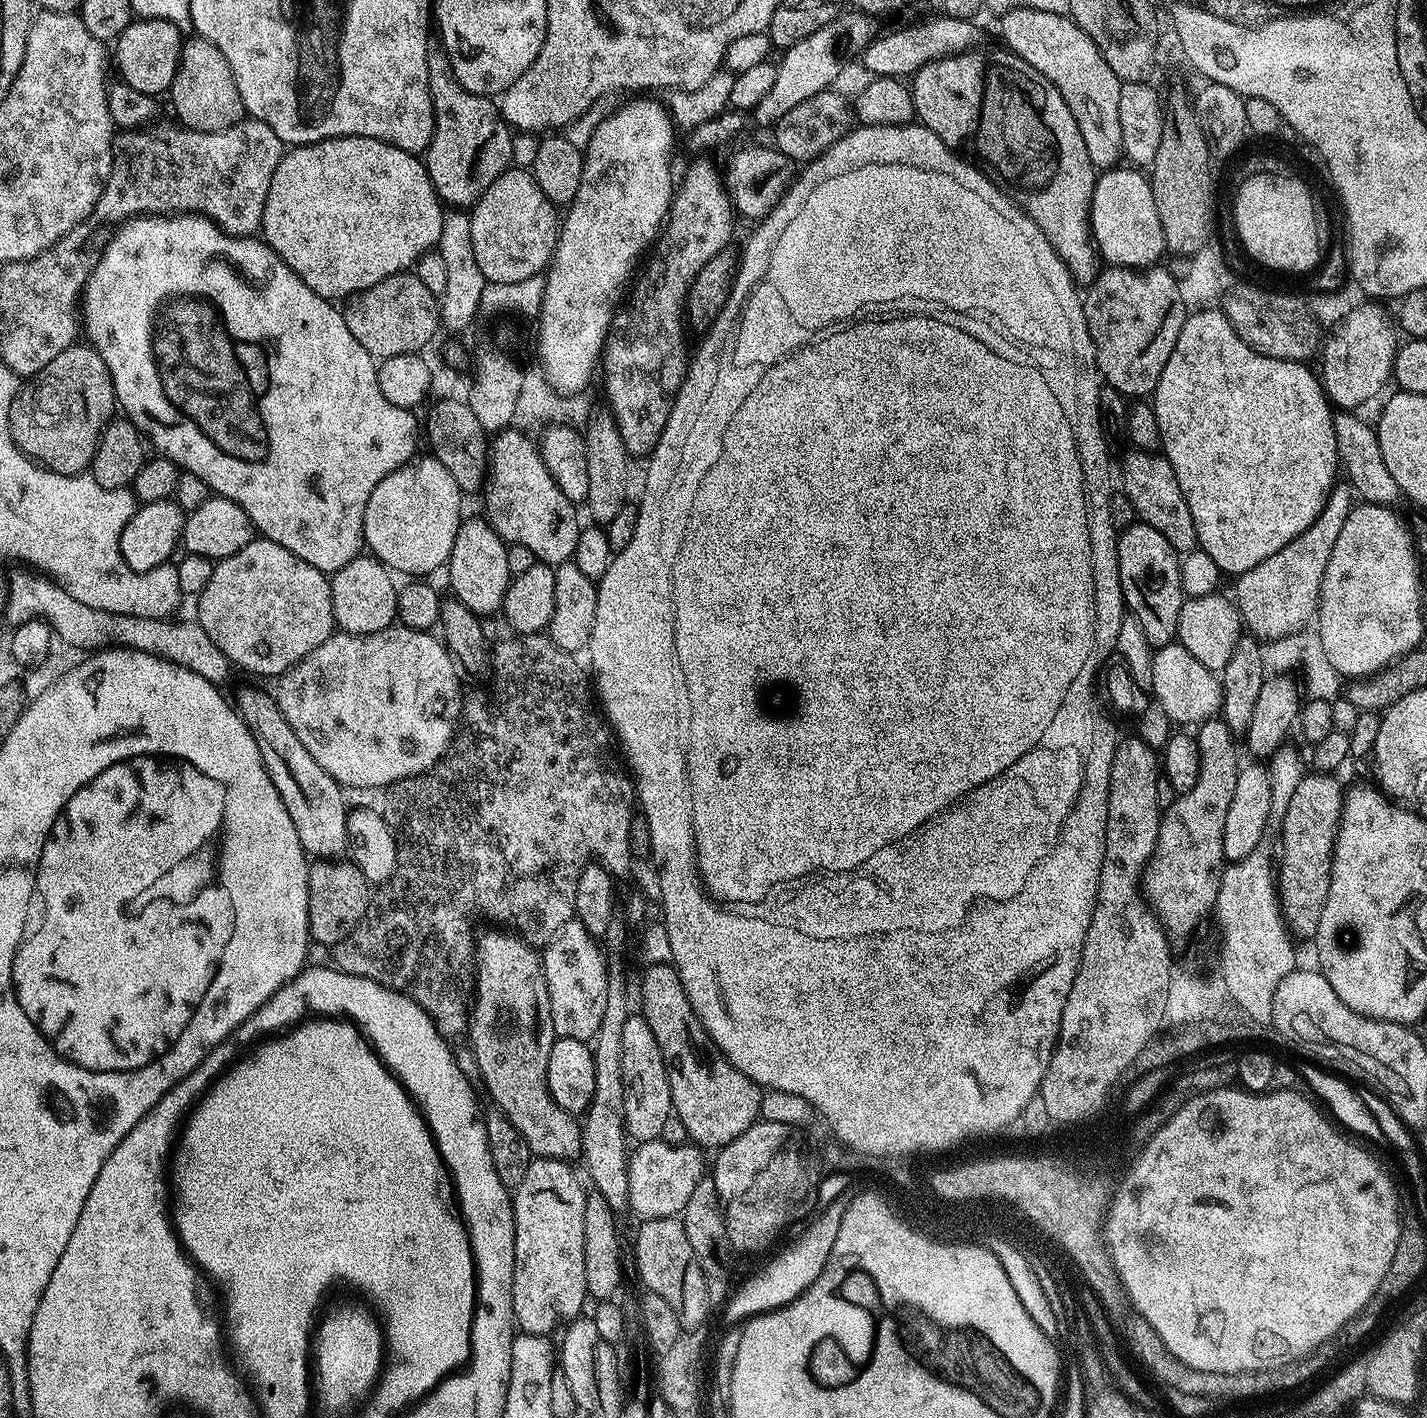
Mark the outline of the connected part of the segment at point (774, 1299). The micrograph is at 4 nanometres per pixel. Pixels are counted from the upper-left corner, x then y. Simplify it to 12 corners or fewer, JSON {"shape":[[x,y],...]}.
{"shape":[[848,1186],[725,1303],[727,1325],[789,1304],[838,1238]]}

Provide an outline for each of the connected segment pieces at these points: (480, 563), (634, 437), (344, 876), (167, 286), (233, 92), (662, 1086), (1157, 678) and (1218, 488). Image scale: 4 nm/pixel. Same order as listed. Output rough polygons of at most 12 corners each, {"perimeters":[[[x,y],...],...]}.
{"perimeters":[[[465,519],[447,562],[451,595],[475,616],[504,607],[508,545]],[[721,173],[675,189],[604,341],[622,442],[647,457],[688,370],[694,274],[733,243]],[[351,862],[308,870],[308,934],[331,946],[362,922],[368,879]],[[113,231],[119,411],[325,574],[417,413],[263,239]],[[197,35],[180,45],[175,119],[199,132],[246,116],[230,62]],[[622,1026],[625,1133],[659,1140],[674,1115],[654,1030]],[[1178,642],[1152,654],[1151,695],[1176,726],[1220,712],[1222,684]],[[1193,311],[1150,405],[1199,551],[1241,574],[1337,483],[1298,360]]]}

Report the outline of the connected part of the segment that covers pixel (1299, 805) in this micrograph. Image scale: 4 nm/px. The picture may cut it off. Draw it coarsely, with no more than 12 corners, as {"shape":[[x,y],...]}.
{"shape":[[1309,771],[1280,825],[1280,911],[1315,937],[1344,813],[1339,775]]}

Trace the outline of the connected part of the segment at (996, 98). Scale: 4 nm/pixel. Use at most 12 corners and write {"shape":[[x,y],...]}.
{"shape":[[1003,47],[910,80],[916,120],[961,144],[1098,271],[1098,169],[1059,90]]}

